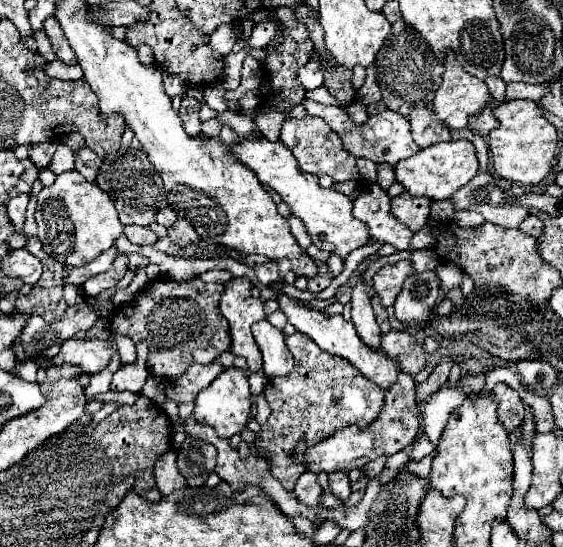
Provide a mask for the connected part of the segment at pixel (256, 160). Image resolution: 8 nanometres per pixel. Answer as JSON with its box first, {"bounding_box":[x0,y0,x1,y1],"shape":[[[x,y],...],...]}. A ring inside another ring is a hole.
{"bounding_box":[228,134,370,258],"shape":[[[252,134],[252,136],[240,138],[234,144],[228,144],[228,152],[238,162],[248,166],[262,184],[270,186],[272,190],[276,190],[282,196],[282,200],[288,204],[292,216],[296,216],[304,222],[304,226],[312,238],[312,244],[316,244],[320,250],[328,250],[332,254],[346,258],[354,248],[360,248],[370,240],[366,224],[358,222],[352,216],[350,198],[332,188],[322,188],[318,184],[318,176],[302,172],[298,168],[298,162],[294,160],[294,154],[280,140],[270,142],[264,136]]]}

